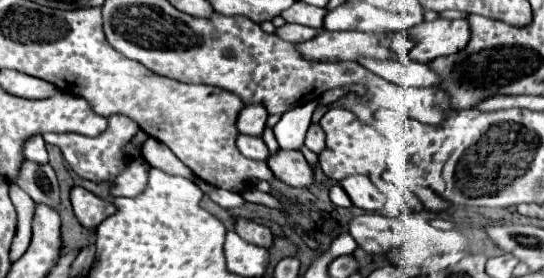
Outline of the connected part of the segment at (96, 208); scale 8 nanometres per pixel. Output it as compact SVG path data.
M73 186L71 204L73 204L73 210L75 210L75 216L77 216L79 224L83 228L87 228L91 232L91 236L95 236L97 226L105 218L109 218L109 216L113 216L117 212L113 202L101 200L101 198L97 198L95 194L91 194L89 190L85 190L81 186Z

